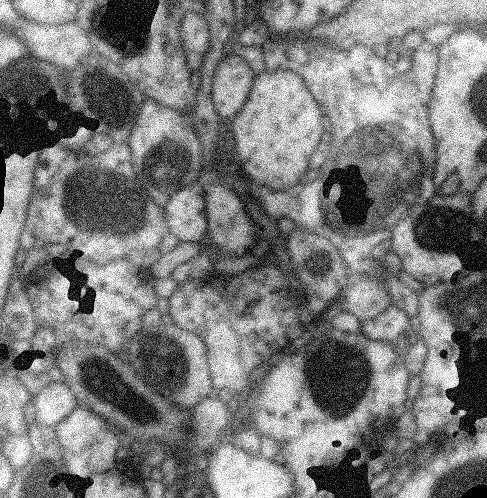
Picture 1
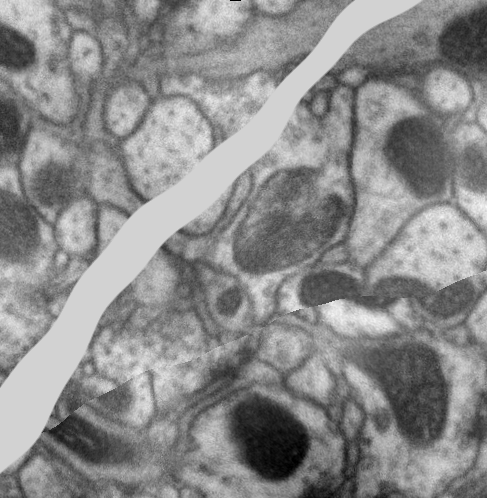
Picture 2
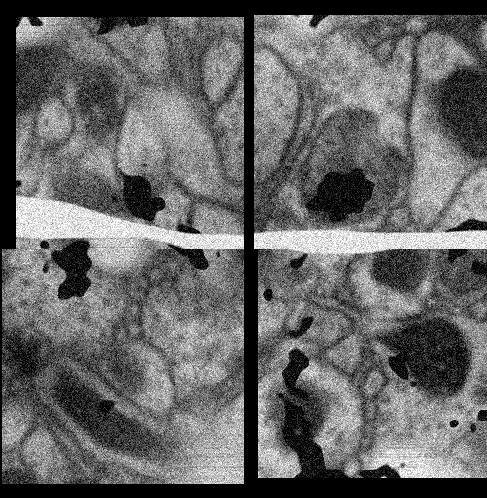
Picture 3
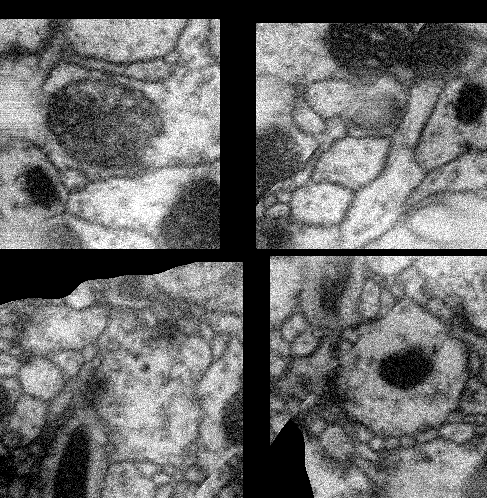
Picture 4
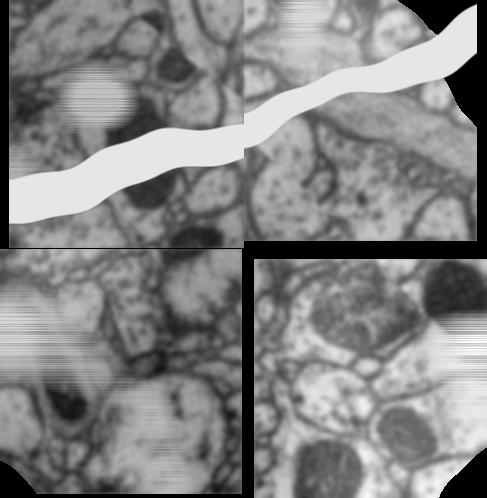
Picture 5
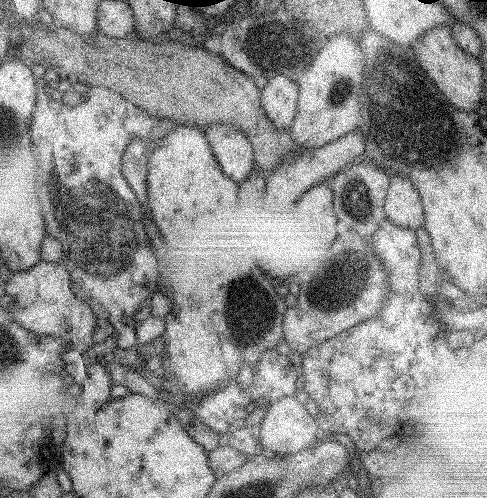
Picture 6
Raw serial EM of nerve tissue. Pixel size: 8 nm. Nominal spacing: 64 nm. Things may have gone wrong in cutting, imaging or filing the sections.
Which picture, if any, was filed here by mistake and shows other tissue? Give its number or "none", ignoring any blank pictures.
none

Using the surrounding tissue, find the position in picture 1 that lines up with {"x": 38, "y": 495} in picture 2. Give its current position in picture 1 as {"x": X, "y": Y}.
{"x": 77, "y": 451}

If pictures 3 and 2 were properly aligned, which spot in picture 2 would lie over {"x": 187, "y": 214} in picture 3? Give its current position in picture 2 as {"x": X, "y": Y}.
{"x": 94, "y": 221}

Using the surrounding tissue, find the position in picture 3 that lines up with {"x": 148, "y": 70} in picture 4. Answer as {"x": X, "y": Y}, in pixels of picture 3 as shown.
{"x": 310, "y": 105}

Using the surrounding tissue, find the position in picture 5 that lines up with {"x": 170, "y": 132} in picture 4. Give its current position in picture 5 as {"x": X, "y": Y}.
{"x": 366, "y": 229}

